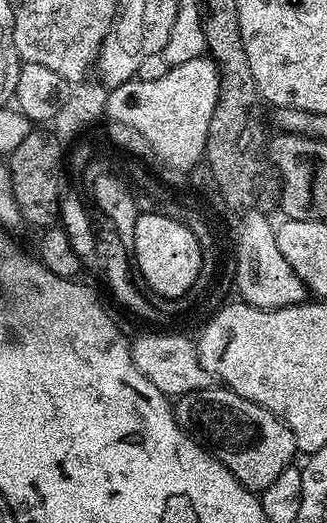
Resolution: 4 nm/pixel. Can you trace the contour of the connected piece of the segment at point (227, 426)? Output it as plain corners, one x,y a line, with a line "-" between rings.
206,388
196,390
190,394
180,395
179,406
189,413
189,418
193,421
196,437
200,439
206,450
217,458
226,468
244,484
248,490
260,492
279,477
279,472
283,472
288,466
294,465
293,454
298,453
297,445
293,439
293,433
289,431
282,422
267,408
255,404
251,400
241,398
231,389
220,388
213,390

